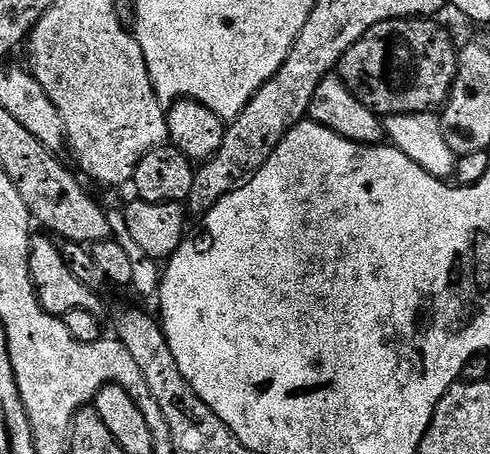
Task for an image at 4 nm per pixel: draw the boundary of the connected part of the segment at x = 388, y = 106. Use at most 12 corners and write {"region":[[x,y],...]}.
{"region":[[435,18],[373,26],[337,75],[380,116],[435,112],[459,69]]}

